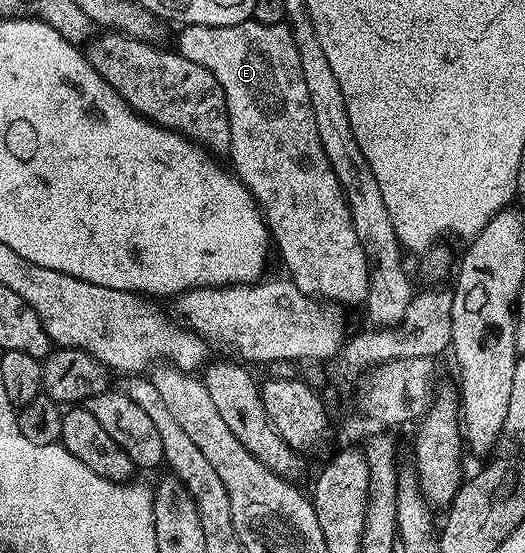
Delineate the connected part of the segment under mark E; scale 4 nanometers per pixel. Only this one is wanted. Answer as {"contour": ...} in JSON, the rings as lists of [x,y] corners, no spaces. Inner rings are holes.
{"contour":[[[251,19],[235,25],[187,25],[177,31],[177,53],[212,71],[224,91],[230,120],[229,164],[238,180],[246,184],[246,189],[257,201],[262,217],[270,228],[277,256],[278,253],[282,256],[290,272],[287,273],[289,280],[300,287],[304,296],[326,303],[342,306],[365,302],[372,262],[356,235],[350,208],[324,155],[324,147],[320,147],[316,119],[309,104],[286,106],[286,81],[297,82],[300,77],[298,51],[289,24],[265,25]]]}

